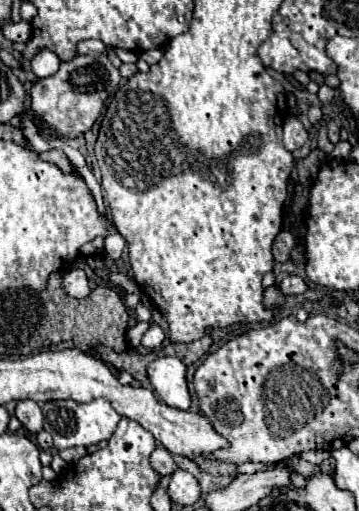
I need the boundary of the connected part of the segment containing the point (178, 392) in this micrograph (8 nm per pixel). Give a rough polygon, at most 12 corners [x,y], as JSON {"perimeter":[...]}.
{"perimeter":[[158,357],[146,373],[162,403],[190,407],[186,365]]}

